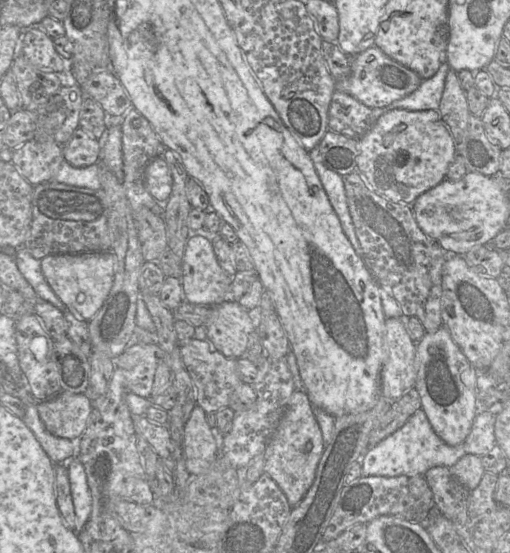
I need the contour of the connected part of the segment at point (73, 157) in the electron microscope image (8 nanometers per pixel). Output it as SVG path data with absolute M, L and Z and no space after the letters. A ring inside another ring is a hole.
M77 128L63 146L63 156L73 167L87 167L100 160L100 146L96 138Z

